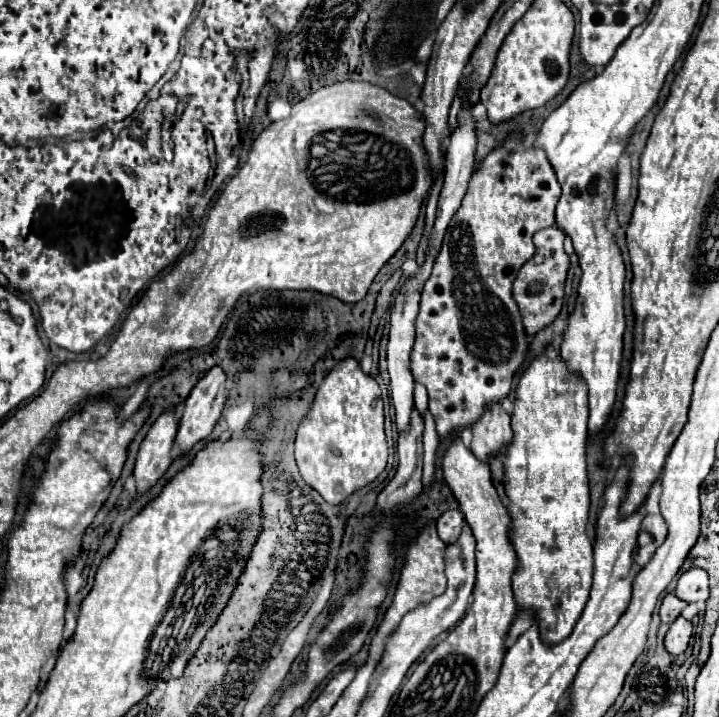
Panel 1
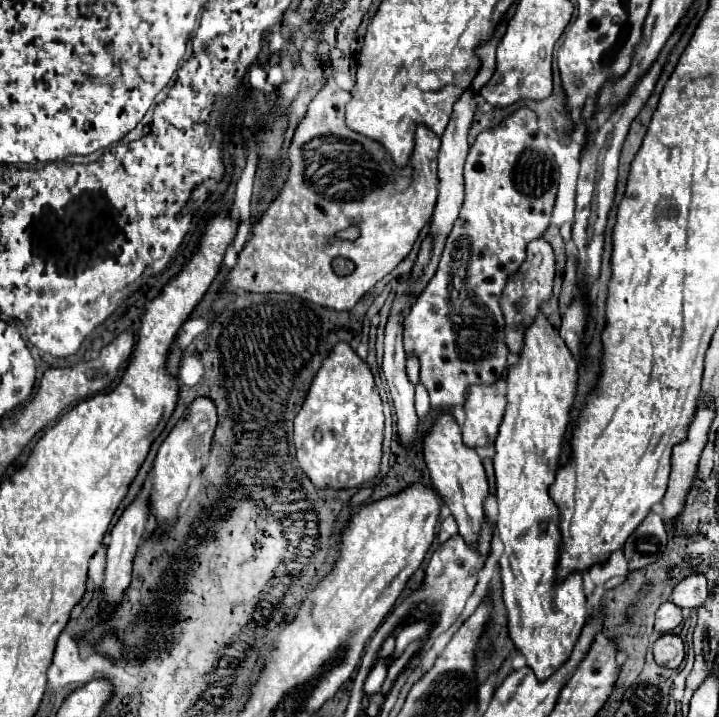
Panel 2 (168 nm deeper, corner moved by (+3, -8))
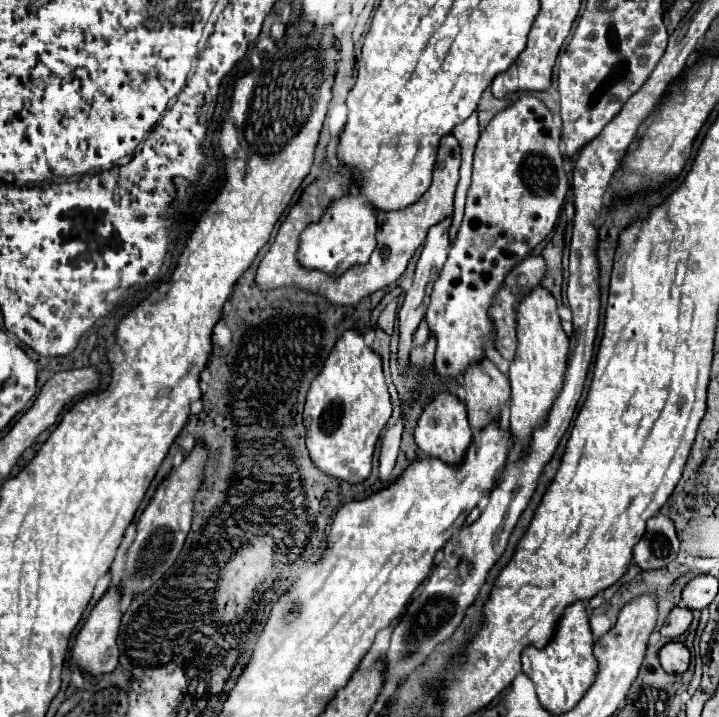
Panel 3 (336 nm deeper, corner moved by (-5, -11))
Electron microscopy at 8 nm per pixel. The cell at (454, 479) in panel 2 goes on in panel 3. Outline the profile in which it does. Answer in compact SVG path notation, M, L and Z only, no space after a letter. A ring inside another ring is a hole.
M449 392L437 394L423 408L423 414L421 414L421 418L415 426L413 436L415 436L415 444L419 446L419 450L423 454L439 458L447 464L459 464L463 460L463 454L465 454L467 446L471 444L471 438L473 438L473 430L471 430L469 420L467 420L465 404L455 394L449 394Z

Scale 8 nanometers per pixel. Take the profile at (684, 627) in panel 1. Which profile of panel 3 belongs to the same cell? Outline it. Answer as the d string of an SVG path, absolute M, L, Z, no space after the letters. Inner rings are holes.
M669 642L659 652L661 668L667 674L683 674L689 668L689 658L691 658L691 654L689 654L687 646L681 642Z

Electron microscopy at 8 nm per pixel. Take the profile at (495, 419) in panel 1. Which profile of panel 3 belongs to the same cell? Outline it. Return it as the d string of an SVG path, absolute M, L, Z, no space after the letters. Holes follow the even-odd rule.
M487 358L467 368L463 374L463 388L467 392L465 404L473 430L481 430L485 424L495 420L511 394L507 376Z

